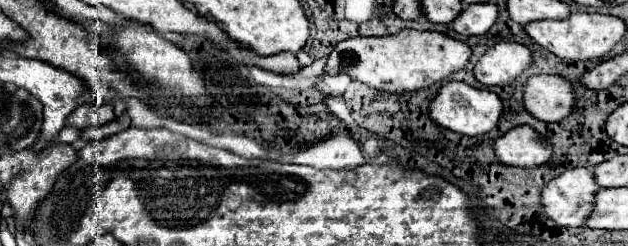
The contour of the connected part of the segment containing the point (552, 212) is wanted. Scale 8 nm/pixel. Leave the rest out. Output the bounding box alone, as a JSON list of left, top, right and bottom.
[540,168,598,226]

